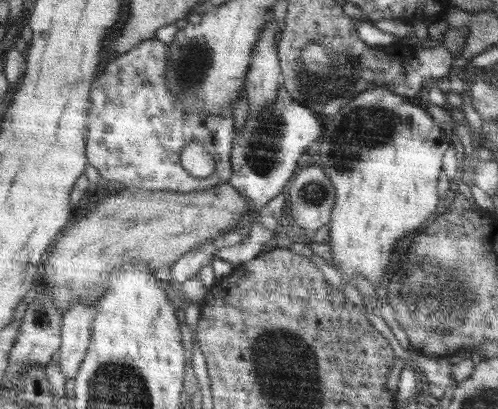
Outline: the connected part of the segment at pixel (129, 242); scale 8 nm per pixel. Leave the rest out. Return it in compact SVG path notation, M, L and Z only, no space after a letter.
M228 182L190 194L128 188L118 196L100 200L98 206L80 214L62 230L60 240L56 240L50 254L46 254L46 264L42 264L38 292L48 296L62 316L78 308L78 304L94 306L116 268L138 262L150 266L154 272L168 270L192 248L226 234L246 212L246 198Z

